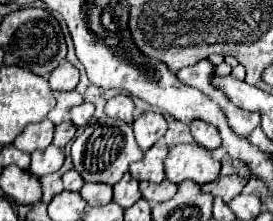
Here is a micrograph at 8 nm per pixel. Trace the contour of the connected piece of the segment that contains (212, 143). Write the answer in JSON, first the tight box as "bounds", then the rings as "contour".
{"bounds":[189,121,221,151],"contour":[[[191,121],[189,129],[201,147],[211,151],[211,149],[217,149],[221,145],[221,137],[219,137],[217,129],[213,129],[213,125],[209,125],[207,121]]]}

